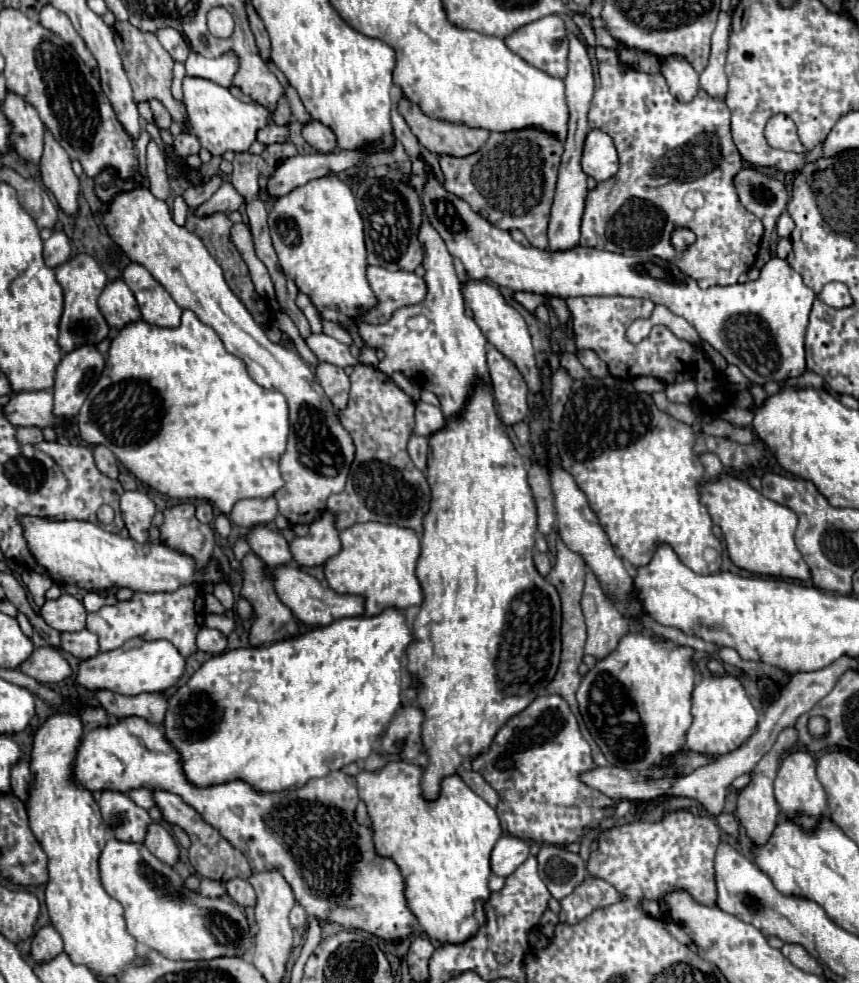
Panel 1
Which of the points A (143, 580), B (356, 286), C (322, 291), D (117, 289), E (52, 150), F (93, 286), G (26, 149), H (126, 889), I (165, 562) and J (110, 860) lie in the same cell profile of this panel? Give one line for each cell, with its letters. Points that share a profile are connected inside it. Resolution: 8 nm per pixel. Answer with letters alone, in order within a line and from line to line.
A I
B C
D
E
F
G
H J

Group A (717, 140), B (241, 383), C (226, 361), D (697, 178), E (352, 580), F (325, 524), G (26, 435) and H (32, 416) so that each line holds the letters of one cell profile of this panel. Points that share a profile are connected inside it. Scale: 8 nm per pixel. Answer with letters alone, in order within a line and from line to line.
A D
B C
E
F
G
H

